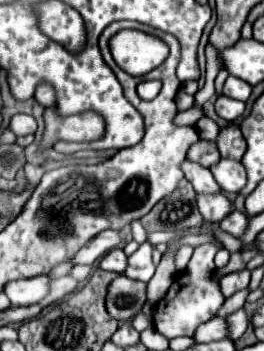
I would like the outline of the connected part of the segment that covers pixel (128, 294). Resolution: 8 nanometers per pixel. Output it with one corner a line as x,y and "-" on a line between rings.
118,275
106,293
106,311
118,321
132,319
146,303
146,285
132,281
126,275

